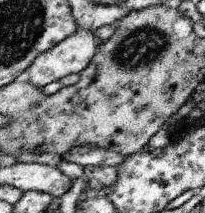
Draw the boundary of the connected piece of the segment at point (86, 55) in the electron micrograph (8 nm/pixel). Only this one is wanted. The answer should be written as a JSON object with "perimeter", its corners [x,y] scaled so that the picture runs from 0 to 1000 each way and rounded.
{"perimeter":[[[371,122],[366,146],[254,225],[185,254],[122,319],[107,366],[176,413],[205,418],[239,385],[293,376],[351,338],[385,338],[444,296],[488,207],[459,146]]]}

